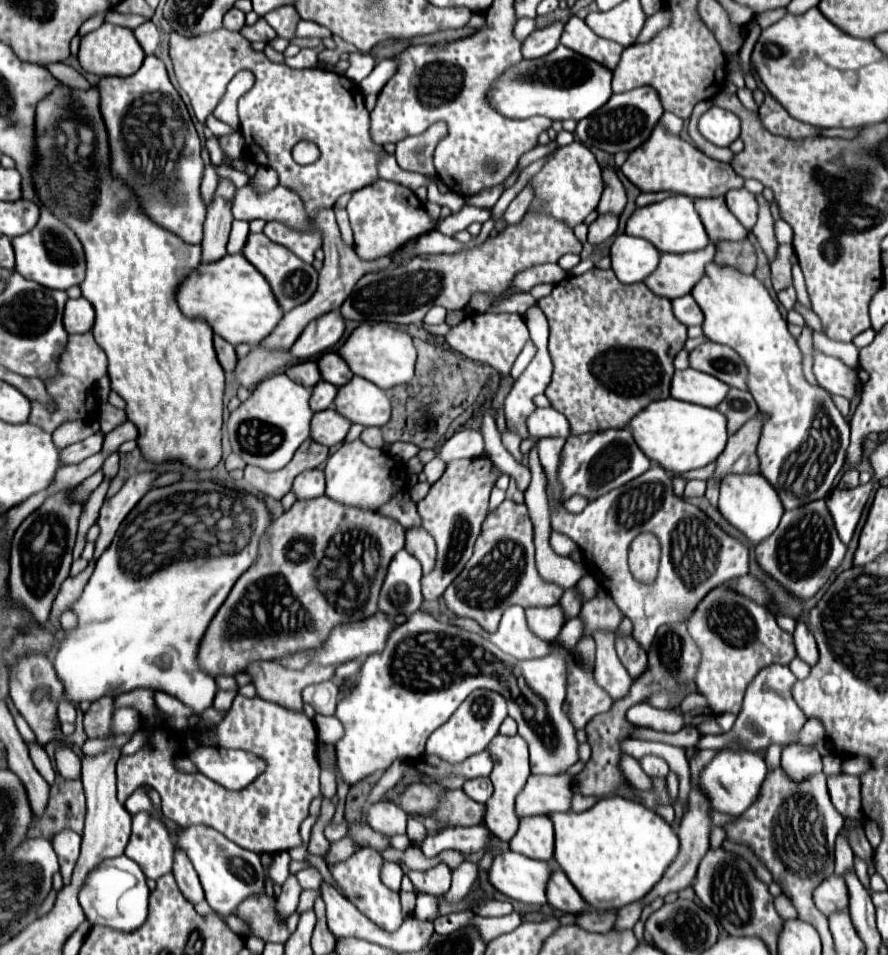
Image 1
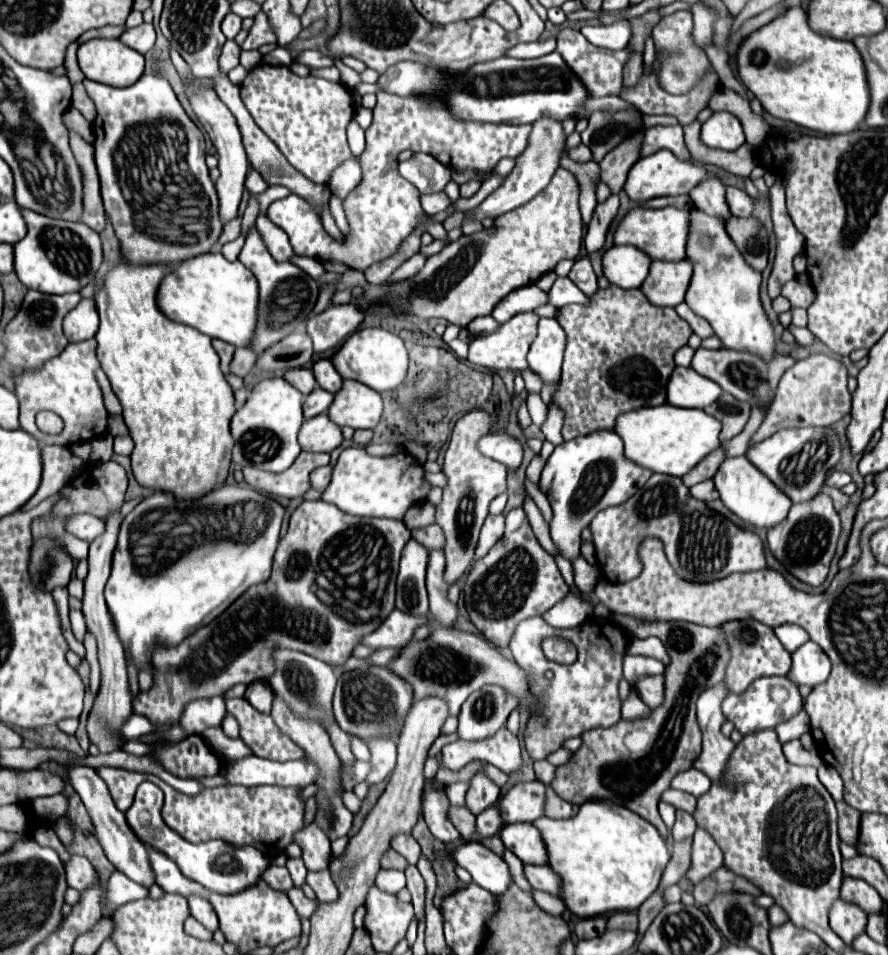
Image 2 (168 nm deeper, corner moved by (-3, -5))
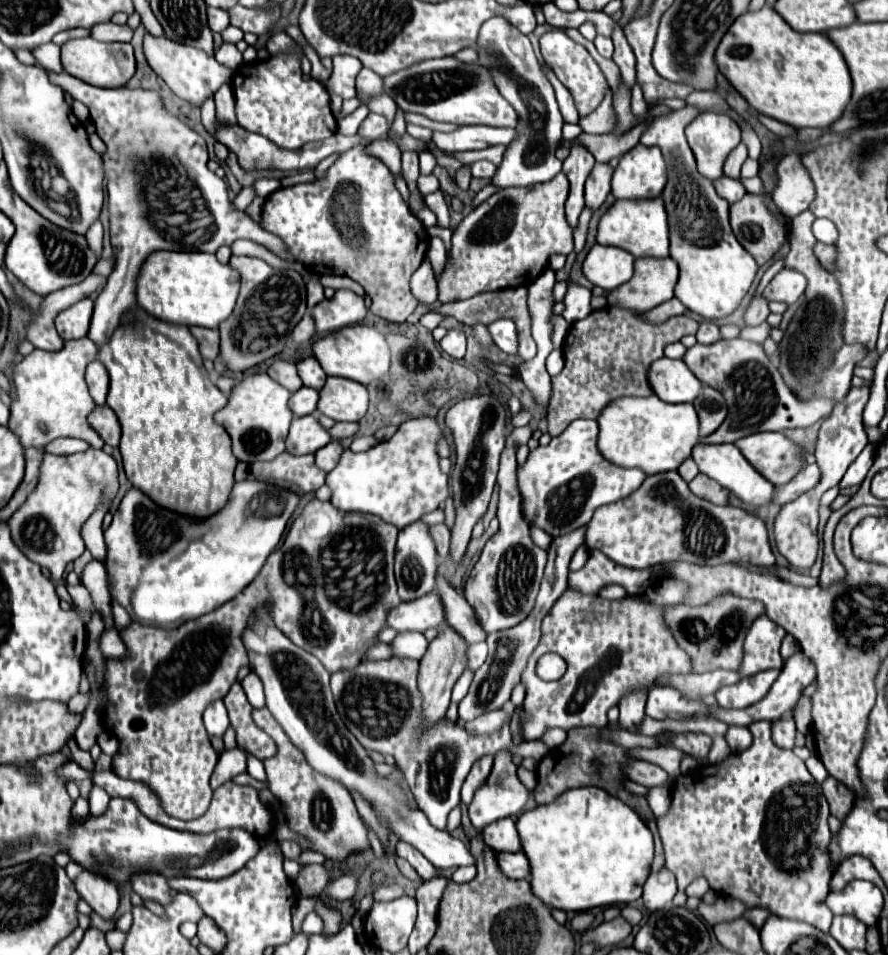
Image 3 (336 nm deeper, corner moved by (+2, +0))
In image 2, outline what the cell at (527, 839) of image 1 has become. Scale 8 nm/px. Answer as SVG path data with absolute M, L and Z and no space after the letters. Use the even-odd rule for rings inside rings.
M526 822L508 824L502 830L500 838L506 844L506 848L512 850L522 860L522 864L534 864L534 866L548 864L546 844L538 828L534 828L534 824L526 824Z

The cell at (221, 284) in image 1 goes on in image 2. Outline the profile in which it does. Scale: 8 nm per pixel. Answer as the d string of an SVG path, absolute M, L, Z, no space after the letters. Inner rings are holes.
M206 252L184 260L160 282L158 308L174 322L192 326L210 338L246 348L256 328L258 282L240 260L228 262L220 252Z

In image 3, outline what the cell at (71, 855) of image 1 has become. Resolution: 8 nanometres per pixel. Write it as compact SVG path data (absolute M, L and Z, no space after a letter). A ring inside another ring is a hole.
M83 871L75 879L75 887L77 887L77 893L81 895L81 899L85 899L97 915L101 915L105 921L113 919L113 915L117 913L117 907L119 907L117 885L113 885L111 881L97 877L89 871Z

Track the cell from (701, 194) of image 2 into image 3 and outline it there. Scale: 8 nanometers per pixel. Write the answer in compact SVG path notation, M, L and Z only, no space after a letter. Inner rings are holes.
M717 113L697 115L685 127L685 137L693 149L701 175L711 181L723 175L727 155L741 143L739 125L731 117Z

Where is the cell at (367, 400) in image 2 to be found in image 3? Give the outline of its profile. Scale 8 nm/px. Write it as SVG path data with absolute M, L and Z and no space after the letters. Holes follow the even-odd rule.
M327 377L325 387L319 389L317 409L335 421L359 421L369 405L365 385L343 379Z

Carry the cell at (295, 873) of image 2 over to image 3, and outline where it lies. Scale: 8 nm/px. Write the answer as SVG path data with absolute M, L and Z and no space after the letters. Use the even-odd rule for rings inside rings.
M279 841L279 847L287 859L297 859L301 855L301 845L297 841Z

